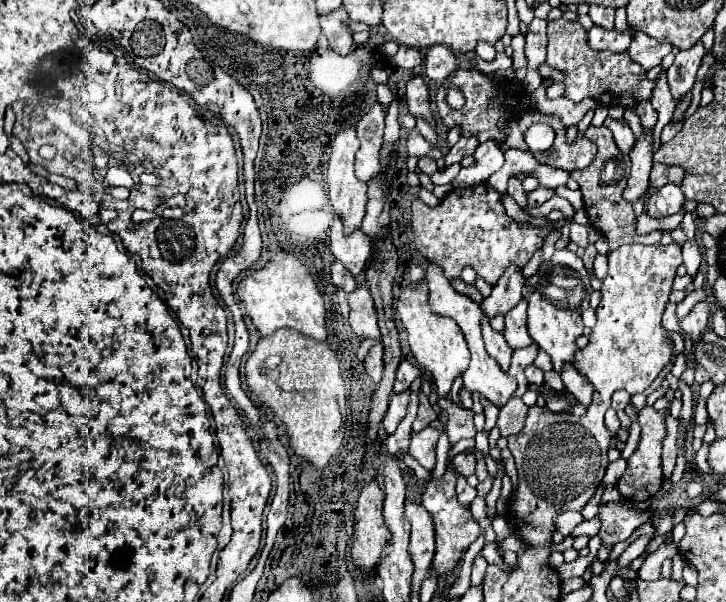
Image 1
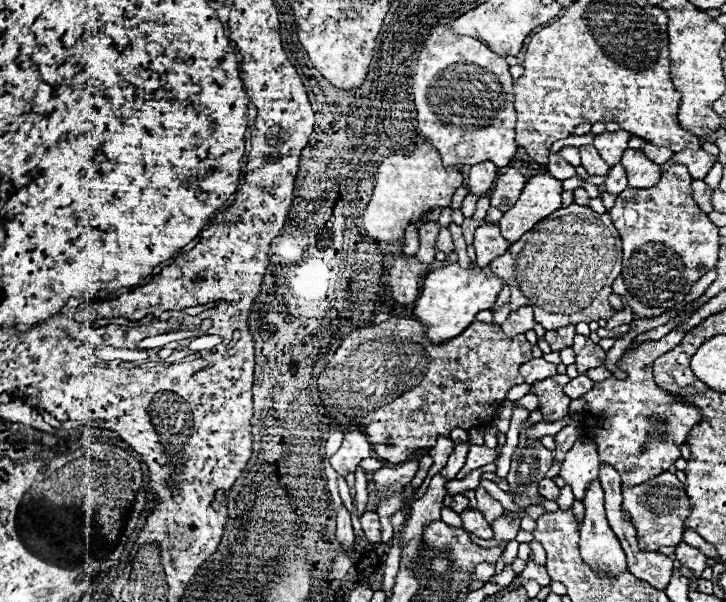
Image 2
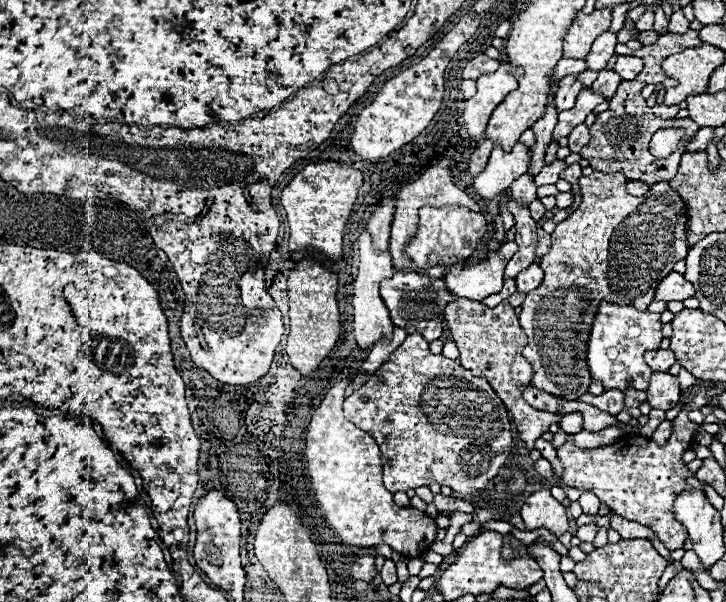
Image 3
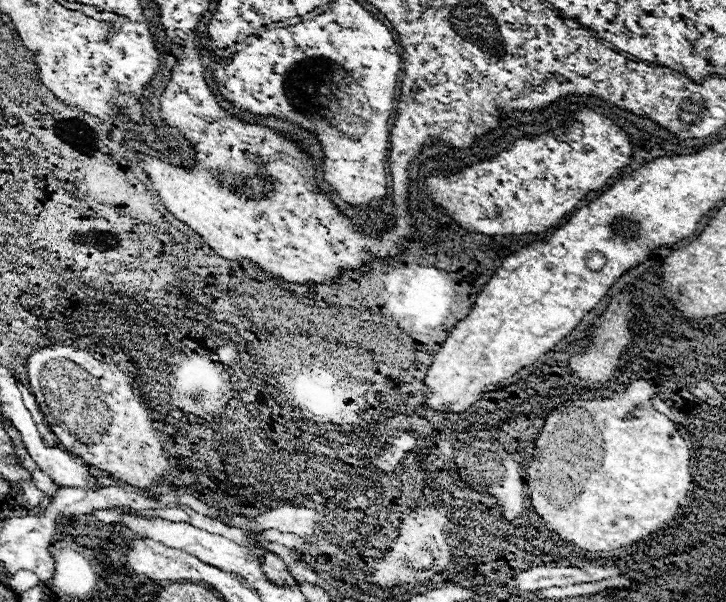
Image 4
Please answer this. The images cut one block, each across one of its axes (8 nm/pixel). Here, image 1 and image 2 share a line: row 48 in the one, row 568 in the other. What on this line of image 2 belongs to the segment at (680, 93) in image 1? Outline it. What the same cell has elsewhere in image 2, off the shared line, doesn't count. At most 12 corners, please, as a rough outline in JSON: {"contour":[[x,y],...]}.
{"contour":[[684,542],[676,546],[680,566],[698,576],[706,568],[706,556]]}

